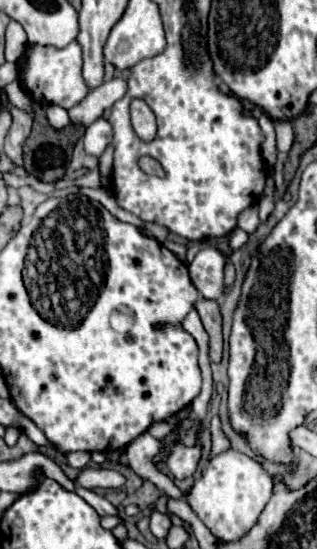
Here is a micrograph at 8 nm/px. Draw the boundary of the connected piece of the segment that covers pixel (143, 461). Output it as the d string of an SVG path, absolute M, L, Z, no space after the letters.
M148 432L142 434L140 438L136 438L128 450L126 450L126 458L130 462L130 468L142 478L148 480L148 466L152 464L152 458L158 454L160 450L160 442L156 438L152 438Z

